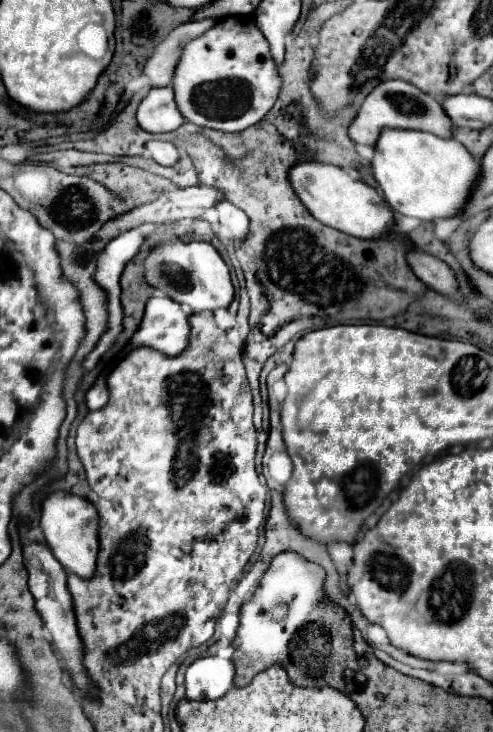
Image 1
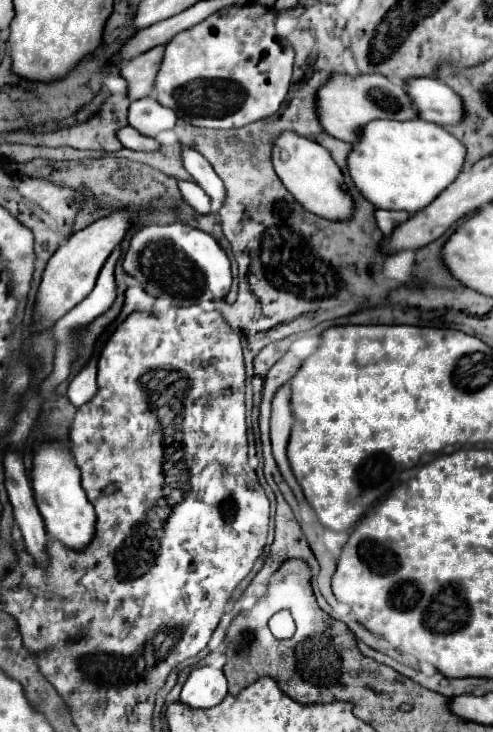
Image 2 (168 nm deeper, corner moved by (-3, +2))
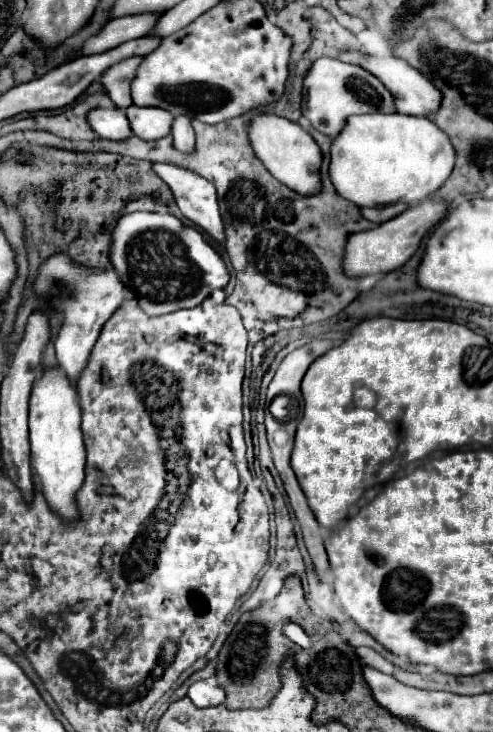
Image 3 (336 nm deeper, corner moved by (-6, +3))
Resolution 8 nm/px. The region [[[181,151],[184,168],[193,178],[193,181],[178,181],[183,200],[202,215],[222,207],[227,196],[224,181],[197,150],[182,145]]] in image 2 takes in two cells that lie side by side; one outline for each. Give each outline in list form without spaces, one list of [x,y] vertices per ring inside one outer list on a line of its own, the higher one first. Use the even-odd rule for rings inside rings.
[[[182,145],[181,151],[184,168],[190,173],[193,181],[198,183],[209,196],[213,208],[222,207],[227,196],[224,181],[221,181],[212,165],[197,150]]]
[[[178,181],[178,187],[180,194],[185,202],[190,204],[190,207],[194,208],[200,214],[205,215],[213,212],[211,200],[207,194],[205,194],[202,187],[195,181]]]

